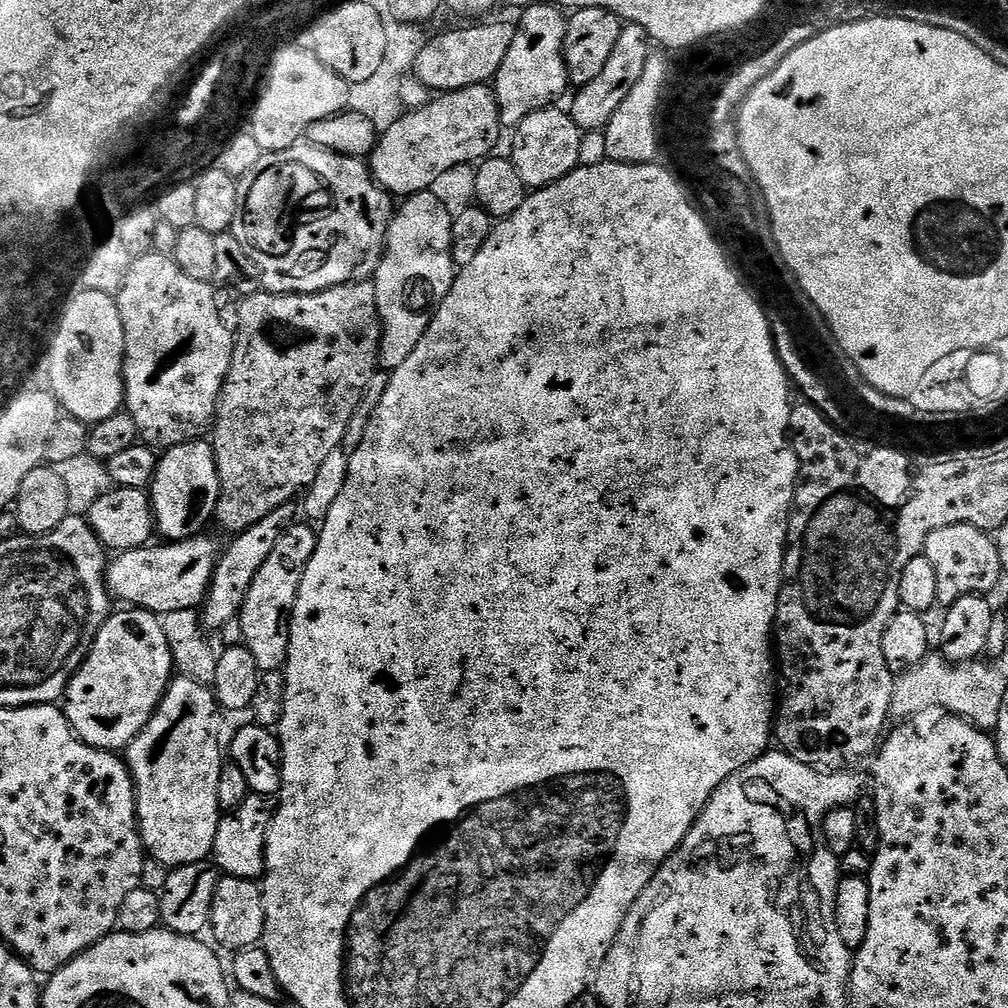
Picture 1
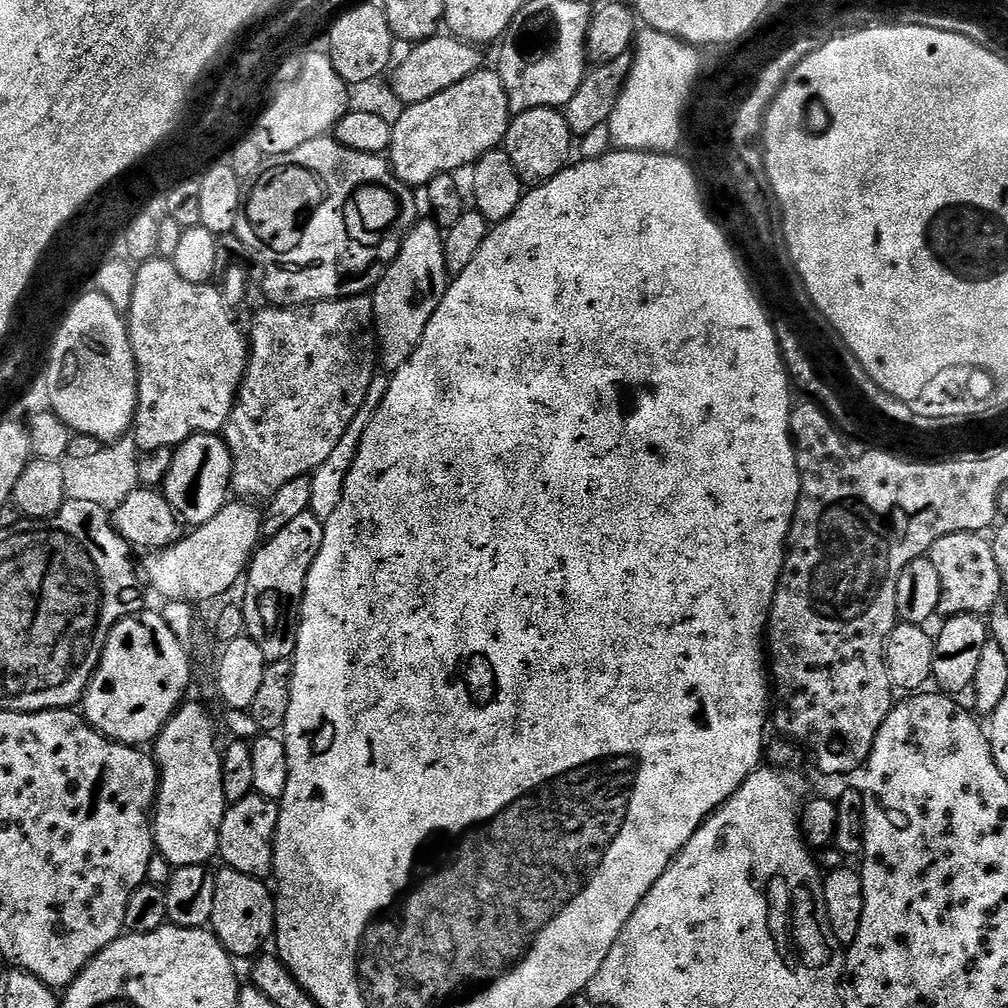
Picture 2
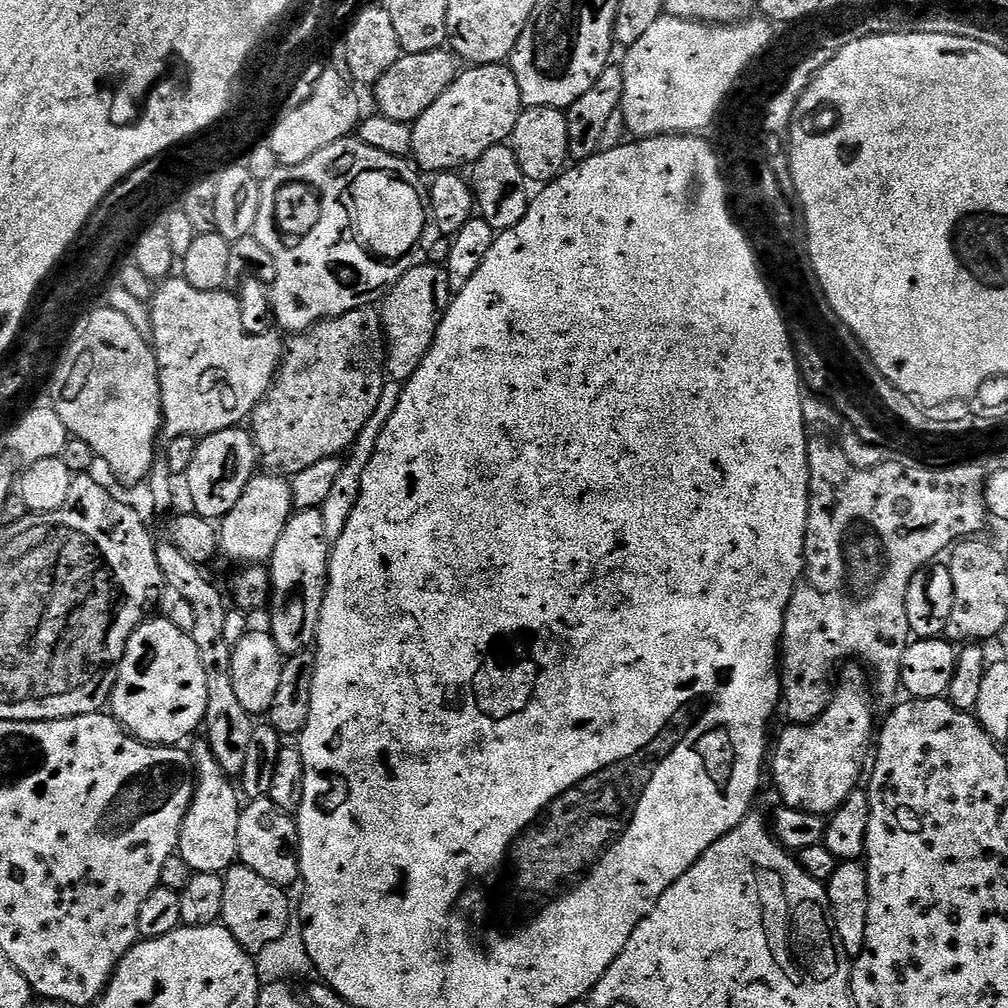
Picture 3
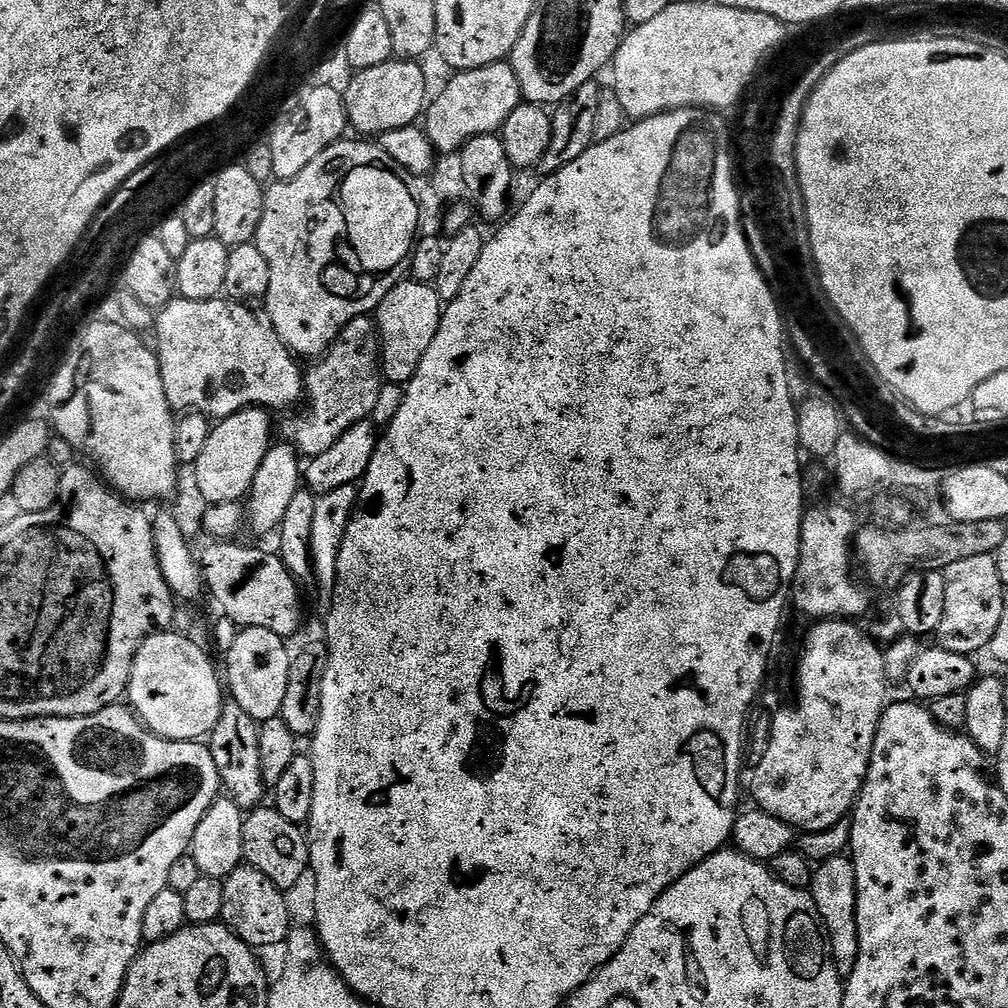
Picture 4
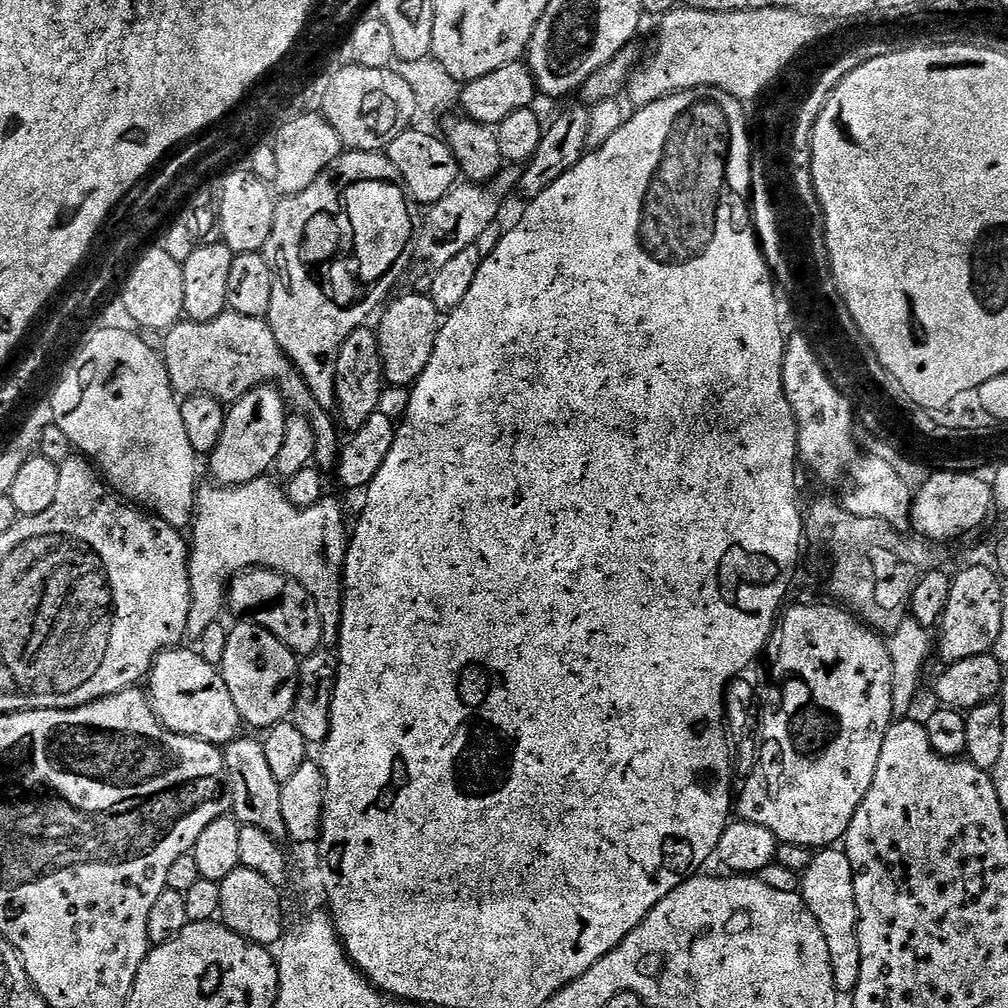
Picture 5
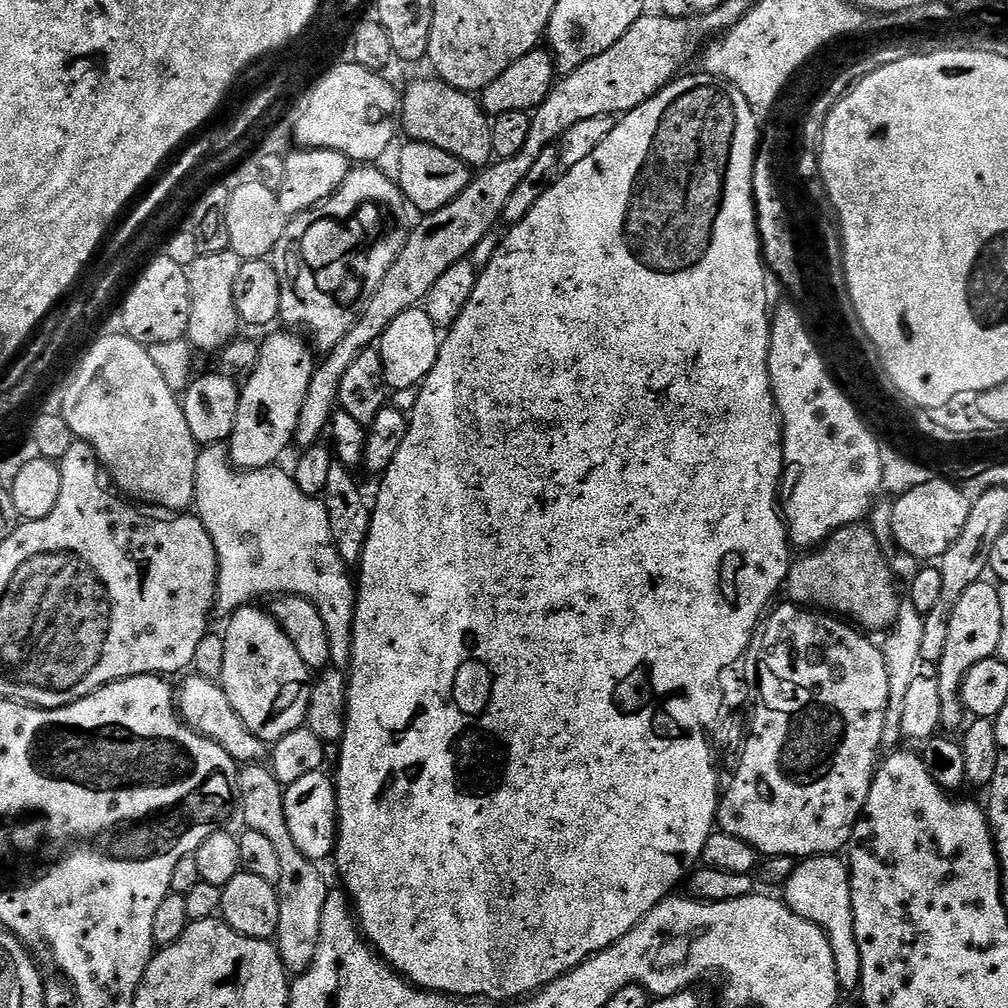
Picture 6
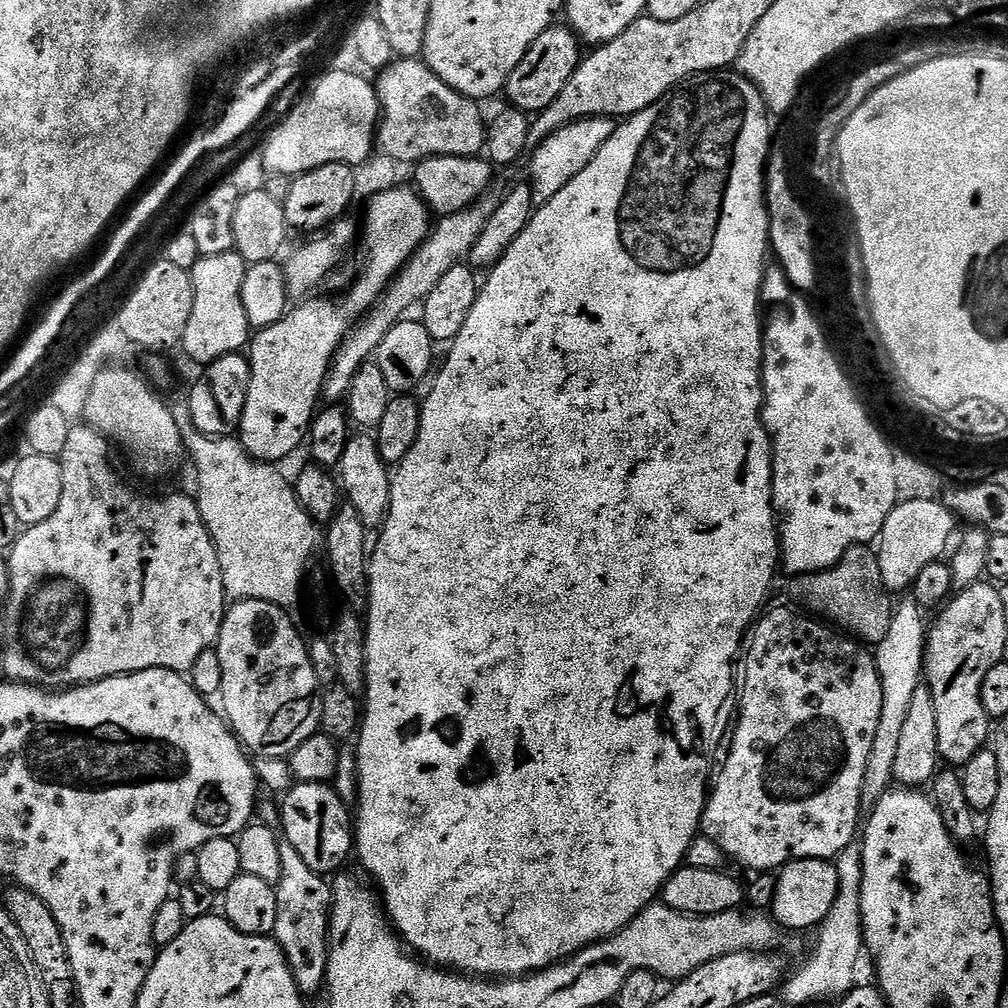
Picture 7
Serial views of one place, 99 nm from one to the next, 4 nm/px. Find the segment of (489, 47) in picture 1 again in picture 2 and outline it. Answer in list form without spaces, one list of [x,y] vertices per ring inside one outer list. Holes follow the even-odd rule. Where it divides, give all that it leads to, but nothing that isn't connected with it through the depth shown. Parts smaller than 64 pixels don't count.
[[[437,34],[413,47],[408,59],[395,69],[396,77],[390,80],[390,87],[405,106],[426,102],[426,98],[434,98],[434,94],[442,94],[442,90],[450,90],[450,86],[481,71],[480,52],[479,47],[451,34]]]

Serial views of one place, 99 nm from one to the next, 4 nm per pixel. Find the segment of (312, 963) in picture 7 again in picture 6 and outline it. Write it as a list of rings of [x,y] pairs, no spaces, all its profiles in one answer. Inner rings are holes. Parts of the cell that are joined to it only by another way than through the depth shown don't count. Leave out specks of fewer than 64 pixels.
[[[245,764],[234,777],[234,796],[238,801],[239,815],[241,812],[248,823],[245,824],[247,831],[265,836],[278,853],[280,879],[274,885],[278,898],[278,930],[274,943],[284,967],[289,973],[296,974],[314,962],[322,930],[322,906],[326,906],[330,885],[316,869],[319,867],[308,860],[306,854],[294,846],[294,838],[290,838],[290,826],[286,826],[284,790],[285,785],[279,784],[271,767],[264,764]]]

